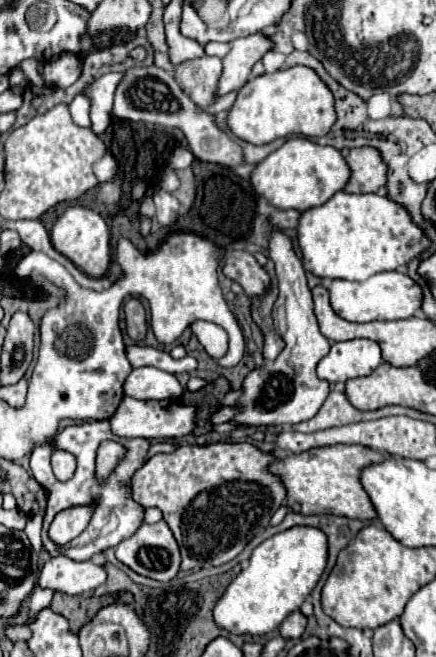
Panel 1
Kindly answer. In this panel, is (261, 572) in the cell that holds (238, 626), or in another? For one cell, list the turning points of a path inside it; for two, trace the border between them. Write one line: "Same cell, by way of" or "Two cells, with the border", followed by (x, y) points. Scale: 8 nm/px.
Same cell, by way of (246, 613)

